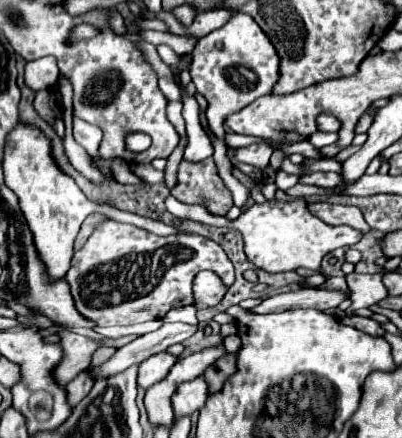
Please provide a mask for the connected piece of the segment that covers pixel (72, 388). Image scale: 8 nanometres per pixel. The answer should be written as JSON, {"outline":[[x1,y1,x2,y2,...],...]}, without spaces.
{"outline":[[81,372,77,378,73,378,69,384,67,384,67,396,71,400,71,406,77,406,93,388,95,380,91,374,87,372]]}

